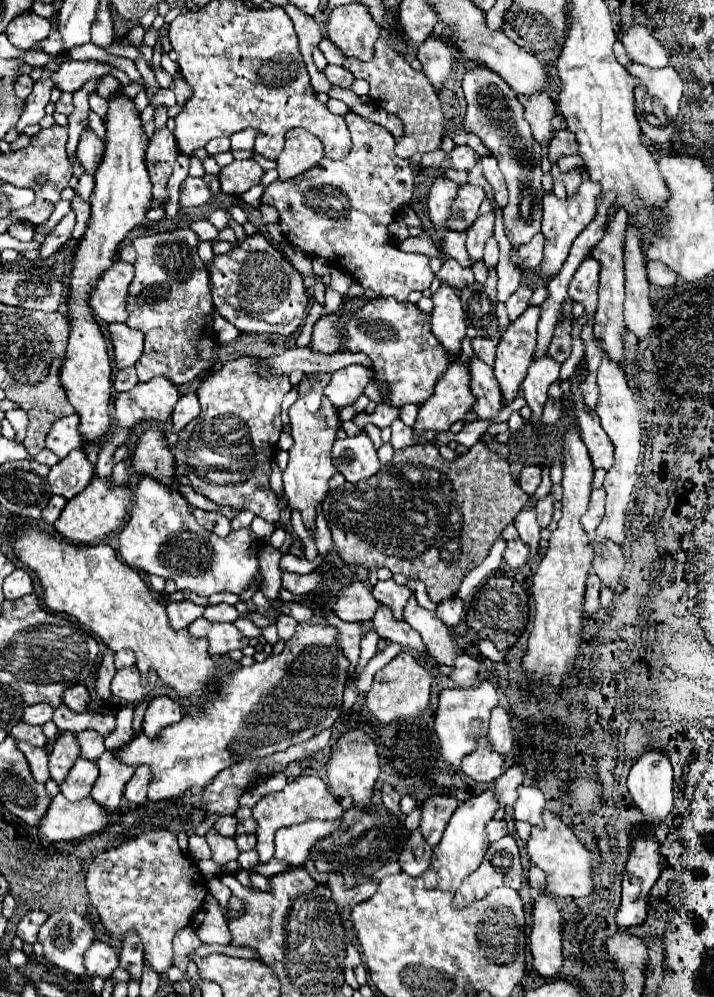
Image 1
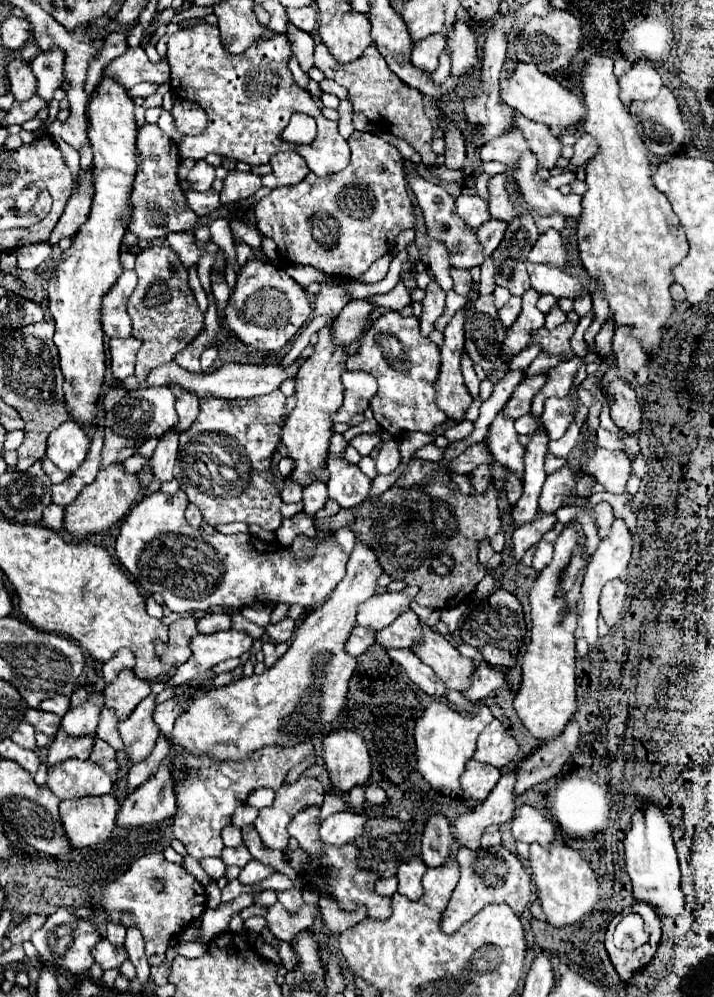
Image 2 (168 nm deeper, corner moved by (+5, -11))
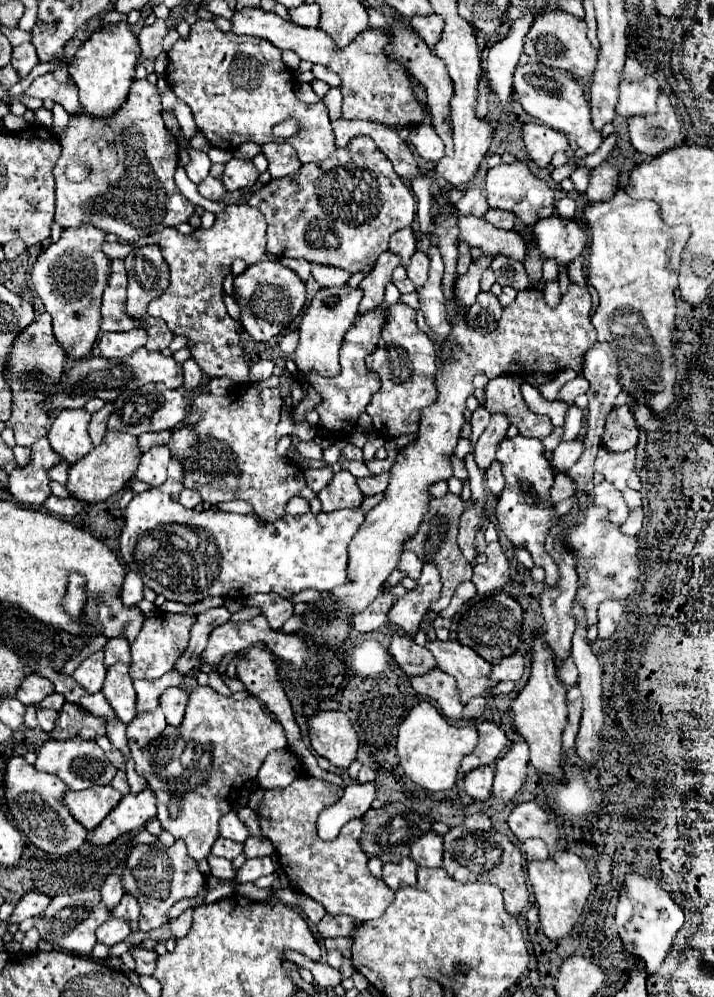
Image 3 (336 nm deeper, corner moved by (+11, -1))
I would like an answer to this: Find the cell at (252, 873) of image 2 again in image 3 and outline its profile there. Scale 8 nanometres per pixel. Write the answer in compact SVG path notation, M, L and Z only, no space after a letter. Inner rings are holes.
M256 857L256 859L248 859L236 873L238 883L248 883L248 881L256 881L262 875L270 875L274 873L274 865L270 857Z

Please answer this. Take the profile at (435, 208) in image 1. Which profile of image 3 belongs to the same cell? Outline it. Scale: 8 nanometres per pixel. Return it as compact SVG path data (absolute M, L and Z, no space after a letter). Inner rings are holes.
M428 247L428 259L430 259L430 273L424 289L418 291L420 297L420 309L424 313L424 319L432 331L436 331L442 339L450 337L450 321L446 319L446 299L442 291L442 277L444 277L444 263L438 255L438 247Z

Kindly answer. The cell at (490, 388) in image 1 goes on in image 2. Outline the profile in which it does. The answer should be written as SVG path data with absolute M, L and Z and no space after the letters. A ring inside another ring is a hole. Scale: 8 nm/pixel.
M502 411L496 415L490 425L490 453L492 457L506 467L508 471L524 477L524 453L526 449L518 443L518 433L514 431L514 423L508 421Z

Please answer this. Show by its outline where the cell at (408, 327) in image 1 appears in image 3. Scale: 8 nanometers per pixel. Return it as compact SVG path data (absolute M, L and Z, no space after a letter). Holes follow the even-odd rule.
M404 303L386 307L386 323L378 339L378 347L366 357L370 371L378 373L382 387L374 393L366 411L372 417L374 429L384 437L400 437L404 433L416 433L422 407L428 407L438 397L434 387L436 375L436 351L432 341L416 325L416 311Z

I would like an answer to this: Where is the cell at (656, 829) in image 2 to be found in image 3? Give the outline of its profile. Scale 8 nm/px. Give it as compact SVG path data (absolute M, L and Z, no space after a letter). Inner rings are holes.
M634 869L626 873L624 887L620 891L616 905L616 925L624 941L624 949L630 955L638 955L644 959L648 975L652 975L662 963L662 959L668 955L672 939L676 931L682 927L682 923L684 923L682 907L672 899L672 895L666 889L662 889L658 877L638 873Z

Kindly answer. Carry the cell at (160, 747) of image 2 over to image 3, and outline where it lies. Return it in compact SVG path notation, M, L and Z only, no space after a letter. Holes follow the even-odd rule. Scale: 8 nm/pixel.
M160 709L148 711L138 715L126 729L128 739L134 739L138 743L138 747L146 749L146 745L150 745L150 739L158 739L158 735L162 735L166 727L166 719L164 713Z

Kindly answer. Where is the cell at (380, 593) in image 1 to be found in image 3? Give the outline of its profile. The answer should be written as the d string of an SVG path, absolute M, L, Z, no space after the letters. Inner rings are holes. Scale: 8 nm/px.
M394 633L390 641L390 655L400 663L408 675L422 675L436 667L432 653L414 641L414 635Z

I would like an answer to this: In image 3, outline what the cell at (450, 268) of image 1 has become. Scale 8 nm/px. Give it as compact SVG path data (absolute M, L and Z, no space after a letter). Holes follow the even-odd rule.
M462 243L462 245L458 247L458 267L456 267L458 275L462 275L462 273L468 271L470 261L472 261L472 259L470 259L470 247L468 247L466 243Z

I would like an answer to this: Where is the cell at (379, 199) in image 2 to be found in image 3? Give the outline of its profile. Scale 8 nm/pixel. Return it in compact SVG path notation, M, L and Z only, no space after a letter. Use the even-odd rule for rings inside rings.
M354 137L344 149L320 163L306 163L292 177L272 179L256 191L248 205L258 207L268 223L268 251L278 257L300 257L314 263L334 265L352 273L372 265L388 249L390 235L408 227L416 213L416 201L404 181L392 171L392 163L382 155L370 137Z

